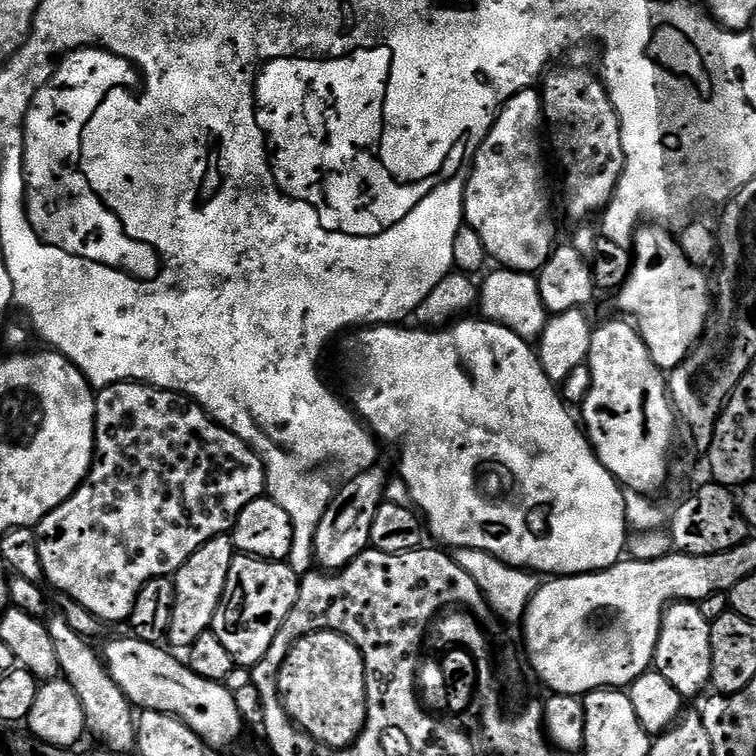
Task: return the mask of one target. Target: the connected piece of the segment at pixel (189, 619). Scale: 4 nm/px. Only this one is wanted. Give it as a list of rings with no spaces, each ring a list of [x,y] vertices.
[[[231,535],[219,536],[206,542],[206,546],[194,550],[194,554],[190,554],[188,561],[174,573],[176,582],[174,618],[170,618],[167,639],[167,643],[173,649],[187,650],[194,642],[198,642],[198,638],[202,638],[202,634],[210,631],[214,622],[214,614],[226,590],[226,578],[230,578],[230,562],[237,555]]]

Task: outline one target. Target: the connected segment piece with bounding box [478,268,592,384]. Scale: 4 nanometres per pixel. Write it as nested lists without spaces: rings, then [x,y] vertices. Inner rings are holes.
[[[496,268],[479,287],[478,310],[481,317],[495,324],[514,330],[523,340],[532,342],[541,333],[537,355],[545,374],[555,384],[562,384],[571,374],[574,367],[583,364],[588,359],[592,332],[584,332],[584,323],[588,318],[583,309],[564,311],[553,315],[546,325],[548,311],[539,292],[537,277],[533,273],[510,271]]]

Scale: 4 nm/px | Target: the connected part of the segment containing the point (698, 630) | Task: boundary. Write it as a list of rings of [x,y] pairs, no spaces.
[[[677,602],[669,604],[664,612],[664,617],[660,623],[660,633],[658,634],[658,646],[652,662],[655,672],[662,674],[662,678],[666,678],[666,682],[670,682],[670,686],[674,686],[674,690],[678,690],[680,696],[691,698],[691,696],[701,695],[700,697],[703,697],[705,695],[704,687],[707,689],[711,685],[712,667],[714,666],[714,658],[710,650],[711,633],[712,621],[706,619],[702,614],[699,603]]]

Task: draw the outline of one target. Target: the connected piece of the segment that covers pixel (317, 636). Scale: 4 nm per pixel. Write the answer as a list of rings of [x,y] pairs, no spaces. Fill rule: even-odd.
[[[320,631],[302,637],[287,653],[286,662],[279,671],[280,700],[297,727],[303,729],[317,743],[328,748],[348,748],[365,726],[365,660],[364,655],[344,635]]]

